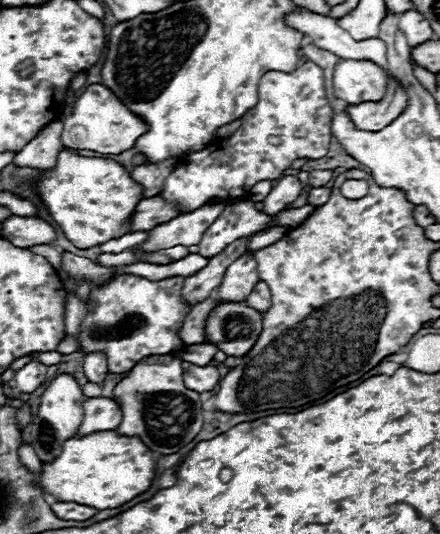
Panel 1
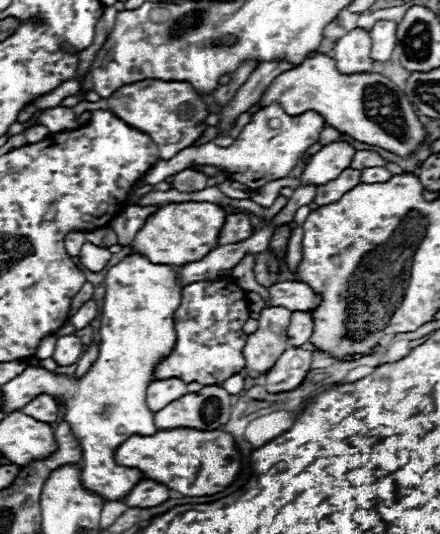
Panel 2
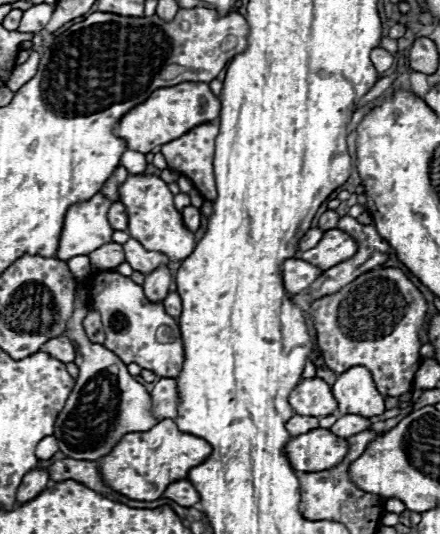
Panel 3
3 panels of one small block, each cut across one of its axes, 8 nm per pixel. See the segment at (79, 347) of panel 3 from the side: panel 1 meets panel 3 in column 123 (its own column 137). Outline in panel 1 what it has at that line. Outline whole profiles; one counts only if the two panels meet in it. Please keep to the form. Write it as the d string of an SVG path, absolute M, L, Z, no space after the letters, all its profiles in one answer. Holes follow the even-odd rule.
M174 354L142 358L126 372L126 378L116 384L112 398L122 408L122 422L116 432L120 436L138 436L148 450L158 456L174 454L192 442L204 422L200 394L184 386L182 360Z

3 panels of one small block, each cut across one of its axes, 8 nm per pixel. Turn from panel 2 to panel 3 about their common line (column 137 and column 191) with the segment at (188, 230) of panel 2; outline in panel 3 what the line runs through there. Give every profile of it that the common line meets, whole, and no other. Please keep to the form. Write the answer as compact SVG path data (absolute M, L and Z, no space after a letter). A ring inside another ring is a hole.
M134 174L120 184L120 202L126 206L128 214L128 234L136 238L146 250L156 250L166 254L172 262L188 258L194 250L194 234L188 232L182 224L180 212L174 208L174 194L168 190L168 184L158 176Z

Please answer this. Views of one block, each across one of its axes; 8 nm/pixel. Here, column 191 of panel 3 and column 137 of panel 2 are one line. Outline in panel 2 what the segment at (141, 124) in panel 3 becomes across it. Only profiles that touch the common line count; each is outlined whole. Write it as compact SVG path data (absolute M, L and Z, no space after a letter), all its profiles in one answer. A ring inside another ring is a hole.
M142 80L142 82L134 82L128 86L122 86L120 90L116 90L110 98L108 98L108 110L118 116L122 122L126 122L128 126L148 134L156 146L158 146L158 154L160 160L168 160L174 154L178 154L180 150L188 148L194 140L198 140L202 136L202 132L206 130L206 104L200 100L200 94L196 94L196 90L188 84L188 82L164 82L164 80Z

